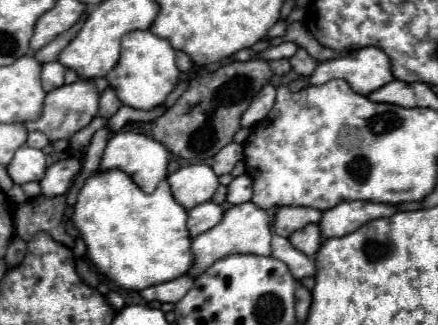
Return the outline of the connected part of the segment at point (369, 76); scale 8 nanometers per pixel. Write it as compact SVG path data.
M364 47L358 53L322 61L308 77L306 87L324 85L330 79L344 79L354 93L370 95L372 91L394 81L390 57L378 47Z

